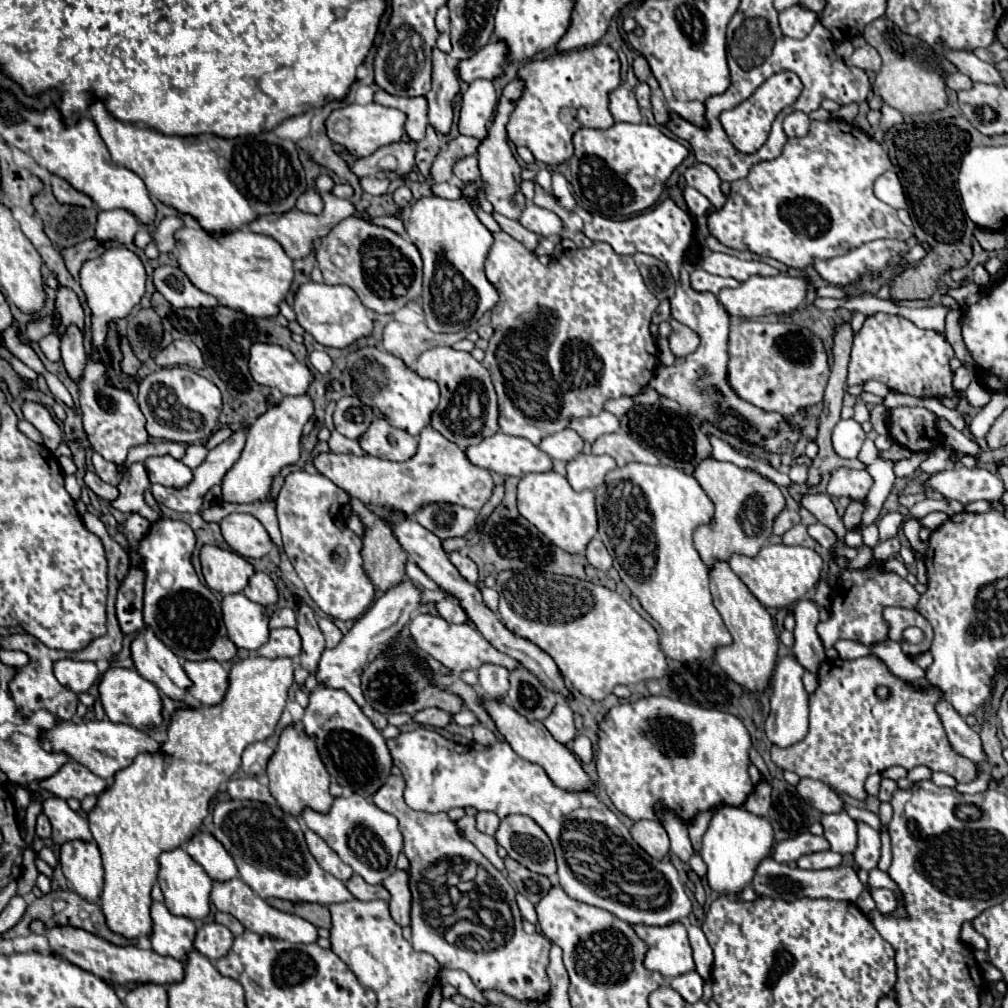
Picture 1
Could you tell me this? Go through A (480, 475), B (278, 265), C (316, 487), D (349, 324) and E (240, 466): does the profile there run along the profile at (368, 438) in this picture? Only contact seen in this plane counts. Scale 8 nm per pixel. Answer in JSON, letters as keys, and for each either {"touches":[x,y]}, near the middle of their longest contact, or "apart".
{"A":{"touches":[394,460]},"B":"apart","C":"apart","D":"apart","E":"apart"}

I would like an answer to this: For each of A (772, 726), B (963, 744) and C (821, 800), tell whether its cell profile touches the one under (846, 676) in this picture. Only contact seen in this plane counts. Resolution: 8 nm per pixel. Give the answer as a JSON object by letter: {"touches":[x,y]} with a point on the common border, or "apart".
{"A":{"touches":[807,731]},"B":{"touches":[947,737]},"C":{"touches":[826,784]}}

